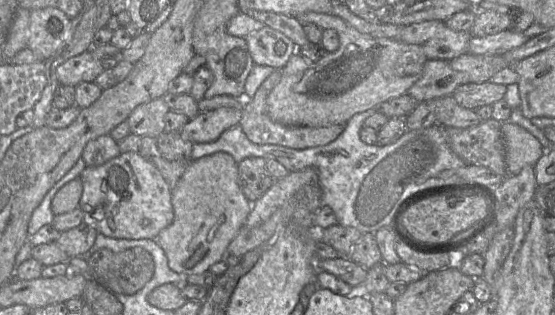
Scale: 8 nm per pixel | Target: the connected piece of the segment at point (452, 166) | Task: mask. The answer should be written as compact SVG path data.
M375 108L368 109L364 112L355 114L352 116L347 122L344 131L339 135L337 139L332 141L331 143L323 146L317 146L317 147L311 147L311 148L305 148L305 149L294 149L282 145L275 145L275 144L265 144L265 145L260 145L253 143L248 139L248 137L245 135L243 132L242 128L238 125L232 126L229 129L225 130L222 135L214 142L210 143L193 143L192 145L192 153L191 153L191 160L197 160L201 157L207 156L214 154L216 152L226 152L230 154L234 160L236 161L237 164L239 164L242 160L245 158L249 157L262 157L265 159L268 158L273 158L280 162L282 165L284 165L289 172L296 172L299 170L303 170L305 168L315 168L318 172L318 182L323 190L324 193L324 205L330 206L338 219L338 224L341 224L343 226L347 227L353 227L361 231L362 233L375 233L379 229L383 227L390 226L392 231L394 228L394 225L404 208L404 206L415 196L433 188L437 187L445 187L445 186L451 186L455 185L459 182L463 182L460 179L460 173L461 173L461 168L466 166L465 162L459 158L450 148L446 141L446 132L445 132L445 126L442 126L440 124L433 125L428 128L423 128L419 130L407 130L396 142L389 144L389 145L380 145L380 144L375 144L375 145L369 145L366 144L361 140L360 133L361 129L364 126L365 120L373 115L376 112Z

